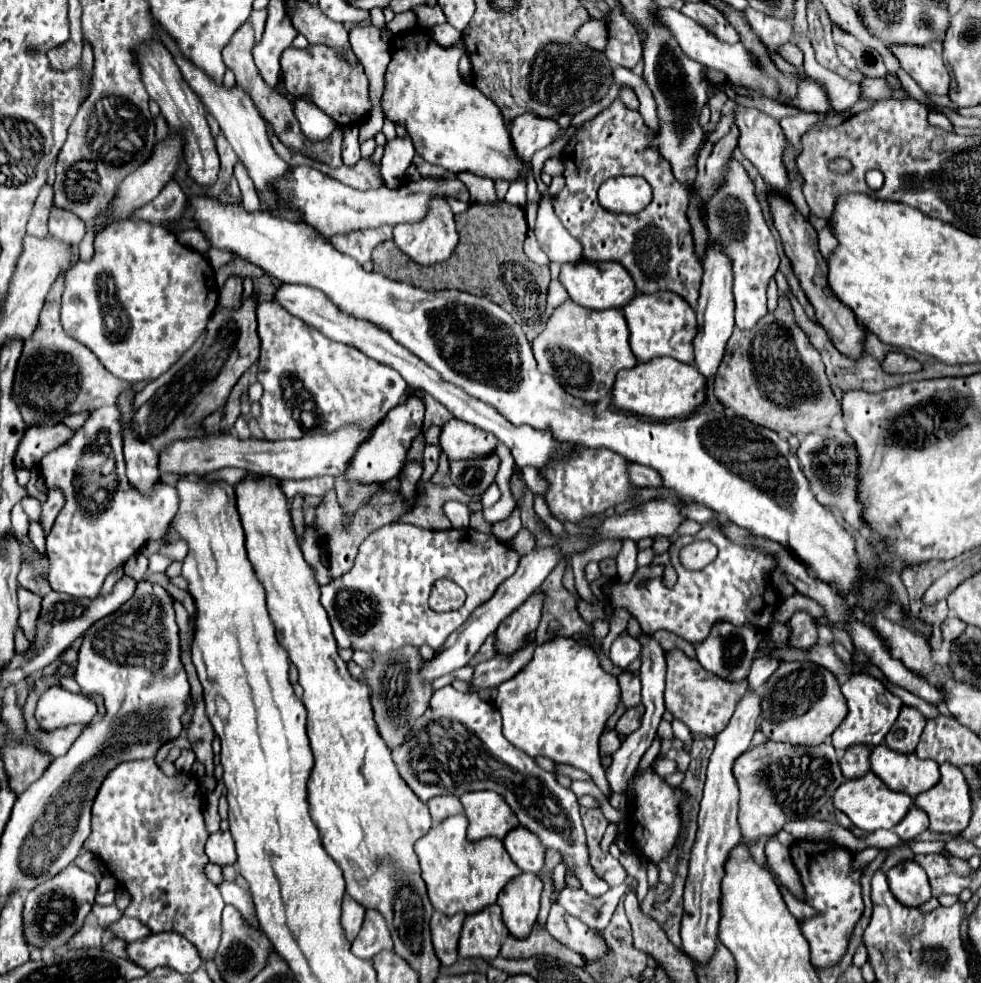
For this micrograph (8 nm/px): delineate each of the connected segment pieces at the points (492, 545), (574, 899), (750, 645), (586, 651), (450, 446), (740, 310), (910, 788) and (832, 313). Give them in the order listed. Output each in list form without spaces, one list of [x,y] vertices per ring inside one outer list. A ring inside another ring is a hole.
[[[386,524],[384,528],[372,532],[364,540],[356,556],[354,568],[348,574],[344,574],[342,578],[334,578],[332,582],[322,586],[320,602],[330,616],[334,638],[340,648],[364,650],[372,656],[388,654],[406,644],[416,644],[416,646],[428,644],[436,650],[446,642],[446,638],[456,628],[460,628],[468,620],[468,616],[480,604],[490,600],[496,588],[516,572],[518,562],[520,556],[514,550],[510,550],[504,542],[500,542],[492,534],[482,534],[472,528],[462,528],[462,530],[450,528],[436,532],[436,530],[424,530],[414,524]],[[438,578],[448,578],[464,588],[468,598],[460,610],[434,612],[428,608],[430,588]]]
[[[628,876],[626,884],[610,888],[610,892],[606,892],[600,898],[588,896],[588,892],[584,892],[582,888],[574,890],[570,886],[564,886],[562,890],[552,890],[550,900],[554,904],[560,904],[562,908],[566,908],[568,914],[580,918],[588,928],[602,932],[614,914],[610,910],[614,910],[616,904],[620,902],[620,898],[626,894],[626,890],[634,888],[634,886],[636,886],[636,880]]]
[[[716,624],[712,628],[712,634],[702,644],[698,644],[694,648],[696,648],[696,658],[704,670],[708,670],[724,680],[740,682],[740,680],[748,678],[748,672],[750,672],[750,666],[754,662],[754,654],[758,650],[760,640],[762,640],[762,634],[750,624],[744,624],[744,626]]]
[[[554,636],[546,644],[536,646],[534,656],[526,664],[526,668],[522,668],[512,680],[506,680],[504,684],[498,686],[496,708],[500,710],[504,720],[504,736],[516,748],[524,750],[528,756],[548,756],[558,764],[568,764],[588,772],[596,786],[606,794],[610,790],[604,776],[604,768],[600,764],[598,738],[606,726],[606,720],[616,712],[618,702],[620,702],[618,680],[602,670],[596,652],[586,642]]]
[[[454,418],[442,426],[440,446],[448,460],[470,460],[492,454],[498,440],[490,432]]]
[[[730,160],[726,184],[704,206],[704,220],[710,232],[710,242],[720,242],[734,266],[734,300],[736,300],[736,326],[750,330],[762,316],[766,316],[766,288],[776,274],[780,258],[776,242],[768,230],[760,204],[754,196],[754,184],[740,162]]]
[[[886,744],[872,748],[872,772],[894,792],[918,796],[938,784],[938,764],[932,760],[920,760],[916,754],[902,754],[890,750]]]
[[[768,192],[768,204],[770,204],[770,214],[772,214],[772,220],[774,220],[774,228],[778,230],[780,238],[782,238],[784,252],[792,260],[794,274],[798,276],[800,286],[804,288],[808,300],[812,302],[818,322],[828,332],[832,344],[846,358],[858,360],[858,356],[864,354],[864,336],[866,336],[866,332],[864,332],[864,328],[860,324],[856,324],[856,318],[852,316],[852,312],[848,312],[848,308],[844,308],[844,304],[840,304],[840,300],[836,300],[834,292],[828,288],[826,260],[822,258],[822,254],[818,250],[818,236],[816,236],[814,226],[806,220],[806,216],[802,216],[798,212],[798,208],[790,200],[780,200],[780,196],[772,196],[772,192]]]

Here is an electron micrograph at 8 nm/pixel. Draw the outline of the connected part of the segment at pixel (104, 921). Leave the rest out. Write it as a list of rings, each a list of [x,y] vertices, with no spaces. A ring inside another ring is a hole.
[[[94,904],[92,906],[92,914],[98,916],[98,924],[104,928],[108,924],[112,924],[114,920],[118,920],[122,916],[122,912],[112,904],[112,906],[100,906],[100,904]]]

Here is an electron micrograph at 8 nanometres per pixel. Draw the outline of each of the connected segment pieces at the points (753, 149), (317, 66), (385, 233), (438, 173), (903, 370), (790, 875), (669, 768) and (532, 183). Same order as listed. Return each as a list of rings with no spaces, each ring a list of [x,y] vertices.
[[[738,104],[736,106],[736,112],[734,112],[734,124],[740,132],[738,136],[738,148],[740,152],[758,168],[758,172],[762,174],[764,182],[768,184],[768,188],[772,192],[780,192],[786,196],[786,186],[788,186],[788,174],[786,174],[786,168],[784,168],[784,162],[782,162],[782,152],[784,152],[784,146],[786,146],[786,136],[778,124],[778,120],[774,120],[772,116],[752,108],[752,106],[742,106]]]
[[[308,46],[308,48],[286,48],[282,52],[282,70],[284,70],[284,86],[292,96],[310,96],[318,108],[324,108],[328,116],[332,116],[338,126],[360,124],[360,120],[368,118],[372,110],[370,94],[368,94],[368,78],[362,64],[350,66],[340,52],[328,46]]]
[[[378,226],[378,228],[370,228],[370,230],[362,230],[362,232],[350,232],[350,234],[340,234],[334,236],[330,242],[336,244],[336,248],[348,256],[352,256],[354,260],[358,260],[360,264],[370,260],[372,250],[384,242],[392,238],[392,226]]]
[[[416,154],[413,158],[413,164],[416,164],[416,168],[418,168],[418,172],[422,174],[422,178],[450,178],[450,176],[454,176],[452,172],[448,172],[448,170],[444,170],[444,168],[440,168],[440,166],[434,166],[434,164],[428,164],[420,154]]]
[[[890,352],[886,354],[882,366],[888,374],[910,374],[910,372],[918,372],[922,364],[916,358],[906,356],[904,352]]]
[[[770,838],[766,842],[766,858],[768,858],[768,864],[774,870],[774,874],[784,882],[784,886],[796,898],[802,898],[802,884],[800,884],[798,872],[796,872],[794,864],[792,864],[792,858],[790,858],[788,848],[782,846],[778,842],[778,838]]]
[[[660,758],[656,764],[654,764],[654,770],[658,776],[668,776],[672,772],[676,772],[676,764],[672,760],[666,760],[666,758]]]
[[[530,170],[527,175],[527,202],[538,203],[541,199],[541,193],[537,189],[537,184],[534,178],[533,170]]]

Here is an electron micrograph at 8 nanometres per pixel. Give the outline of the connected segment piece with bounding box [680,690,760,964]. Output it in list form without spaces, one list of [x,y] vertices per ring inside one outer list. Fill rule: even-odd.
[[[746,692],[740,700],[730,724],[716,736],[716,748],[710,756],[704,798],[700,802],[698,814],[698,834],[690,854],[688,880],[684,888],[684,918],[682,918],[682,948],[698,964],[708,964],[718,950],[718,922],[720,922],[720,880],[724,876],[724,862],[728,852],[740,842],[738,826],[738,800],[740,792],[736,788],[736,778],[732,776],[732,764],[736,756],[750,748],[752,736],[758,728],[760,698],[754,692]]]

